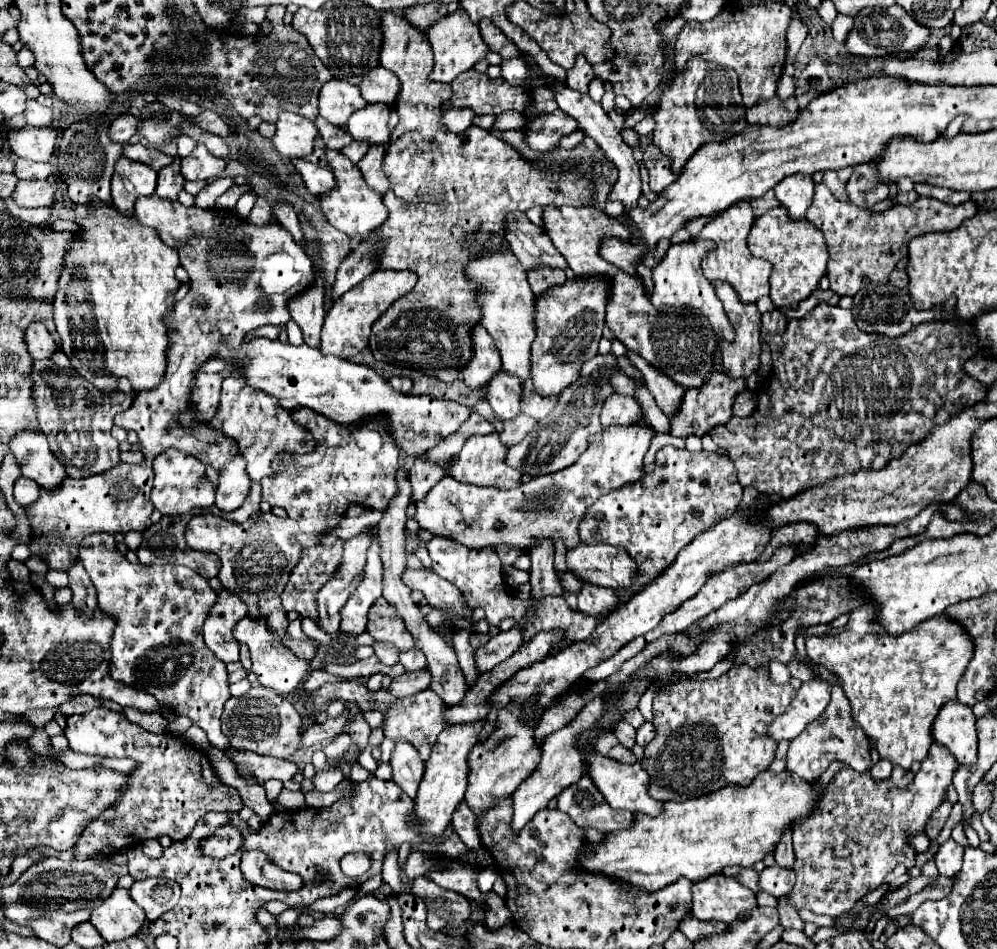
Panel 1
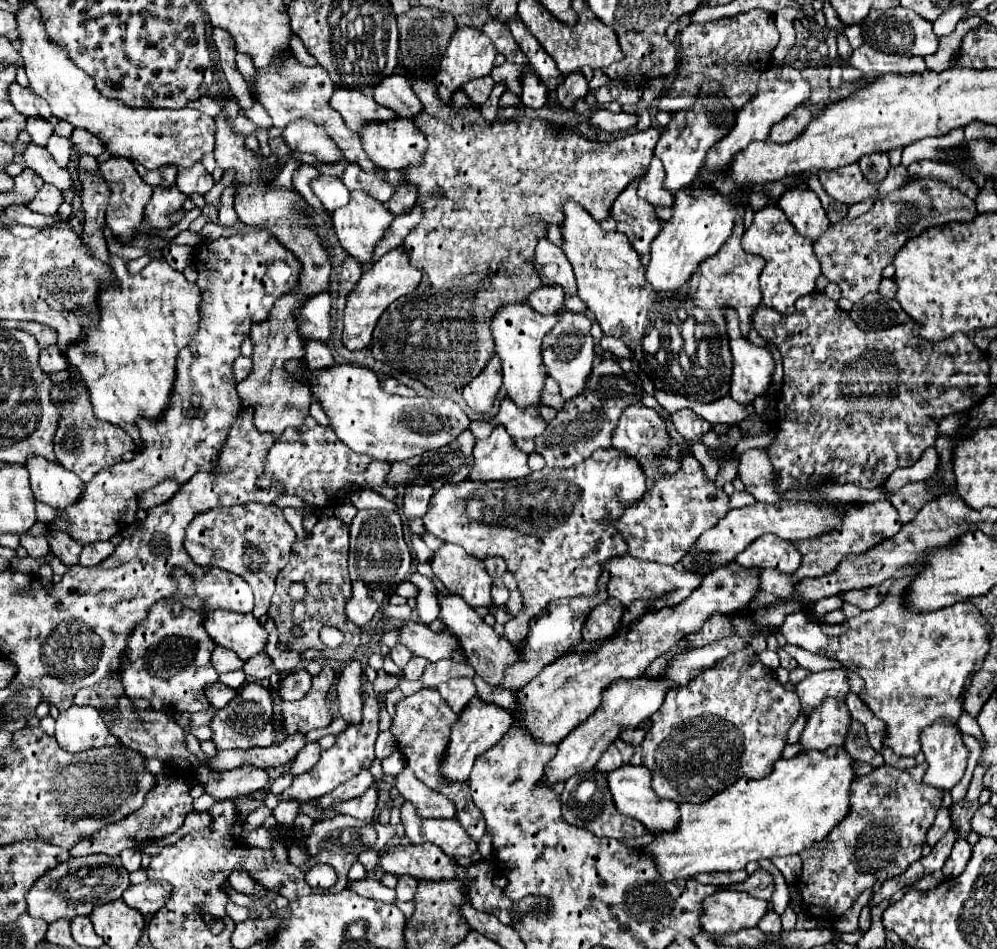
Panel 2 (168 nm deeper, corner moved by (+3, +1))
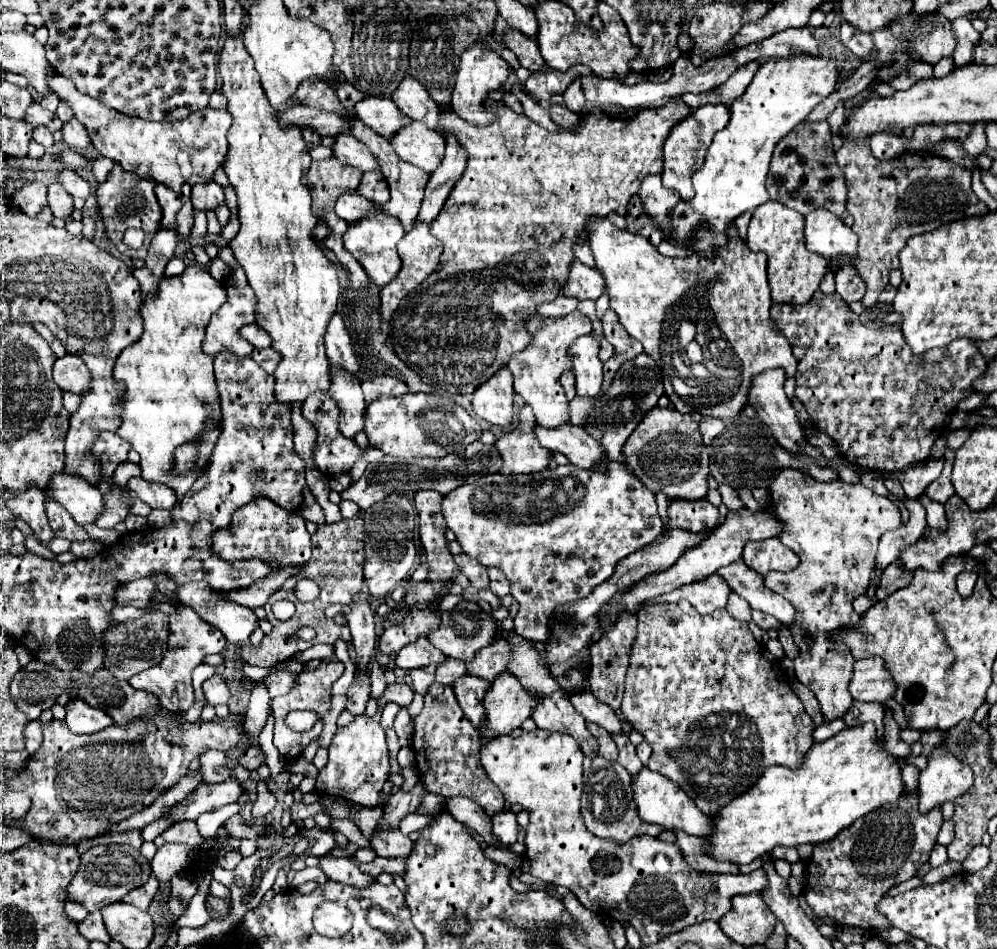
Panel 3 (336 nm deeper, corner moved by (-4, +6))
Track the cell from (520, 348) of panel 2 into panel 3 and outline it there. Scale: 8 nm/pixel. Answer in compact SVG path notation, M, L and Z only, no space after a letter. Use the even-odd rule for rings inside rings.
M579 310L571 312L571 316L565 316L565 318L543 318L535 314L531 322L527 322L527 330L529 334L533 334L533 344L523 352L515 352L507 368L515 378L515 392L533 408L537 424L549 430L559 428L569 422L569 412L567 412L569 402L563 386L559 384L559 376L563 370L571 368L569 348L573 340L583 334L591 334L593 330L591 320L583 316Z

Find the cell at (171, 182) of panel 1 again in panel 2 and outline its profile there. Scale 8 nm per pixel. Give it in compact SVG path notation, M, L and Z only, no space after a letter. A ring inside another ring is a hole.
M172 185L172 189L154 189L146 211L144 211L144 219L156 227L156 229L168 229L170 219L168 215L178 211L184 203L184 193L180 193L180 189L176 189L176 185Z

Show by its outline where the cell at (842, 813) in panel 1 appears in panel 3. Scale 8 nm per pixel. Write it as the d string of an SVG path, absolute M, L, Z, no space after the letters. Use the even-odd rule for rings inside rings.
M903 794L895 810L893 806L891 810L875 810L855 820L829 840L829 844L815 844L813 856L807 862L807 886L803 896L817 920L831 918L839 926L867 932L891 928L891 922L877 910L877 904L885 892L917 876L919 868L929 862L929 854L937 844L937 834L943 824L939 808L921 814L917 802L917 794Z

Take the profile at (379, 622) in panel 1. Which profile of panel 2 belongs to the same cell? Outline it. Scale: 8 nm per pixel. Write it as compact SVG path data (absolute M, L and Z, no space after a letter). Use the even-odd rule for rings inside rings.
M414 621L398 627L398 643L408 645L414 655L426 657L428 661L450 659L450 653L458 647L458 641L448 629L444 629L442 633L434 633L428 625Z

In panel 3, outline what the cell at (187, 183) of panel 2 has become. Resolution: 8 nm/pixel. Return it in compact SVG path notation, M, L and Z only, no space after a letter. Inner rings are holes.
M215 182L193 186L191 198L193 198L195 210L201 210L201 212L215 212L221 204L225 204L223 188Z

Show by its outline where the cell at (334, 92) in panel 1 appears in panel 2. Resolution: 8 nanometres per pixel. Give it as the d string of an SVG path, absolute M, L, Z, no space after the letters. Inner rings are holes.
M336 89L330 105L344 117L344 123L352 131L358 131L366 119L384 121L396 117L392 109L376 105L376 101L370 95L364 95L362 91L354 91L354 89Z

